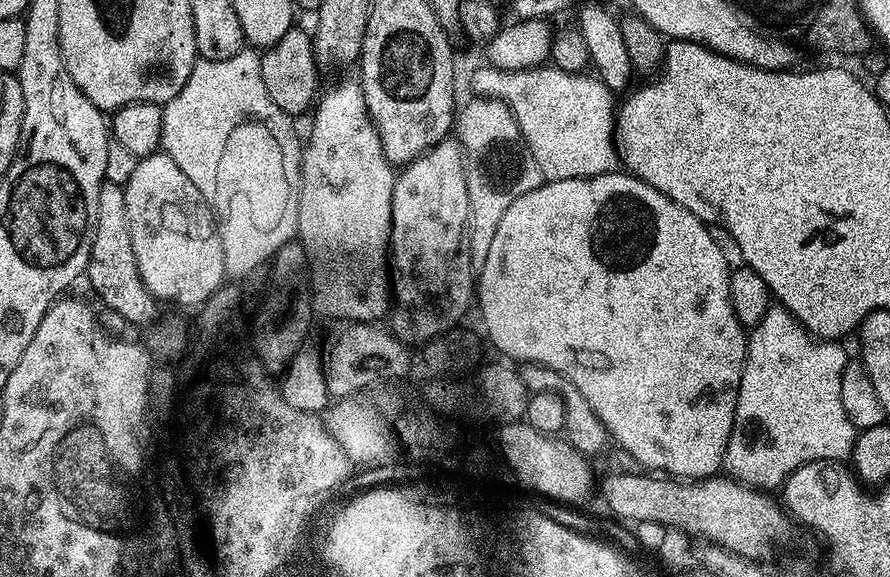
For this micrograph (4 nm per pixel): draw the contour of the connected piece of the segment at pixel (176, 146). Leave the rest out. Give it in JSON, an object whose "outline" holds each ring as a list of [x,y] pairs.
{"outline":[[[251,47],[245,48],[234,58],[222,58],[221,60],[202,60],[197,59],[194,70],[186,82],[186,86],[174,98],[170,98],[168,104],[163,105],[164,117],[162,118],[162,138],[160,146],[164,155],[170,157],[198,186],[198,190],[206,198],[206,202],[212,207],[212,214],[216,218],[216,223],[220,229],[220,241],[222,242],[222,258],[224,259],[224,270],[229,277],[240,276],[244,278],[253,271],[252,263],[255,260],[271,261],[276,251],[286,243],[289,243],[298,232],[298,198],[300,197],[300,154],[302,151],[301,137],[296,137],[296,128],[293,117],[287,112],[283,112],[274,98],[266,90],[266,82],[262,82],[262,66],[260,65],[260,56],[257,55]]]}

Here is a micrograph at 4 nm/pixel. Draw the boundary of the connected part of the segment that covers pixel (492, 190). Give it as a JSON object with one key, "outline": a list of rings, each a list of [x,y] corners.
{"outline":[[[473,97],[457,113],[456,134],[467,160],[467,190],[471,202],[471,262],[478,272],[484,268],[491,240],[512,202],[545,183],[541,167],[526,146],[525,136],[513,112],[503,100]]]}

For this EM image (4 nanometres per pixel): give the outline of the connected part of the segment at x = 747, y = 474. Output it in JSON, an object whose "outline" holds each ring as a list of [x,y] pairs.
{"outline":[[[772,306],[760,324],[751,329],[747,341],[748,353],[723,471],[741,484],[757,490],[773,490],[779,489],[798,466],[819,460],[847,461],[856,445],[858,429],[846,418],[842,406],[842,370],[850,359],[849,353],[844,353],[843,343],[813,336],[783,306]]]}

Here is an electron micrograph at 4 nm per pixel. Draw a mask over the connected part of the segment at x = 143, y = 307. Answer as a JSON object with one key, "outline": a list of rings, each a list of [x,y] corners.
{"outline":[[[105,182],[98,190],[98,210],[92,226],[87,276],[88,284],[96,291],[97,298],[122,319],[132,324],[144,324],[147,320],[157,319],[158,301],[150,294],[150,290],[146,290],[134,262],[134,248],[130,246],[130,230],[126,222],[126,198],[121,185]]]}

